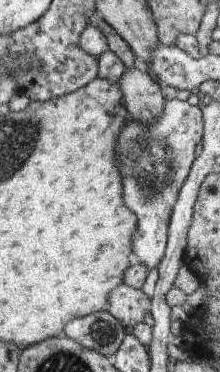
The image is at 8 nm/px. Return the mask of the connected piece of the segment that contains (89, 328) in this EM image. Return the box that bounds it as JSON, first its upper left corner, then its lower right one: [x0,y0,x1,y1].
[63,310,126,355]

